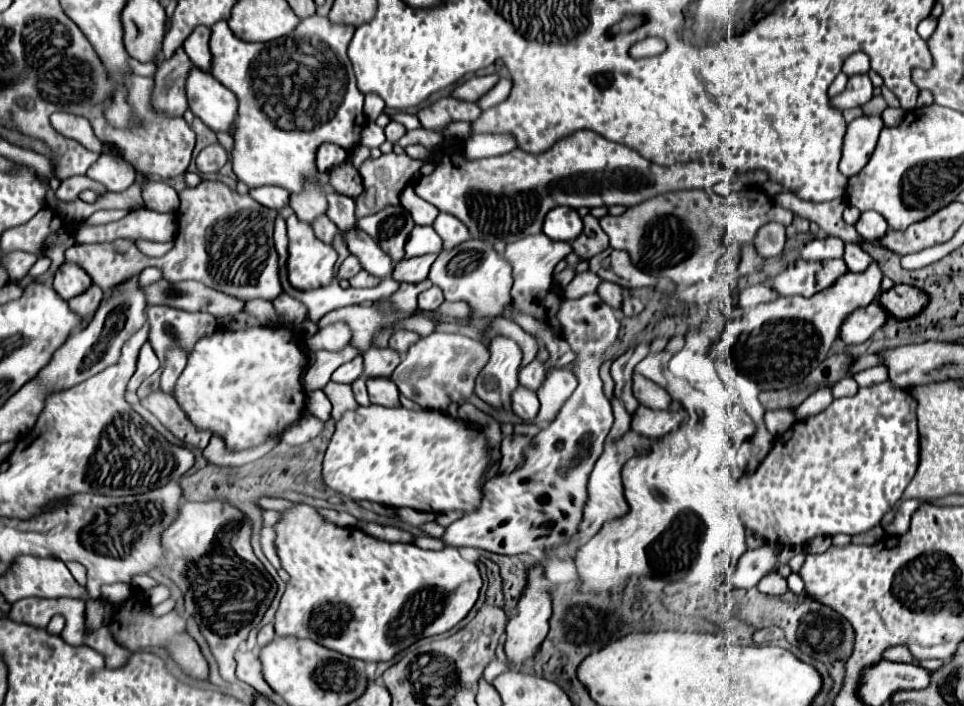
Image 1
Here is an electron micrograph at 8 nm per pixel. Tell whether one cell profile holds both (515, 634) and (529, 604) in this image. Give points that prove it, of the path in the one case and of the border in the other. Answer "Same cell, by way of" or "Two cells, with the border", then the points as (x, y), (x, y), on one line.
Same cell, by way of (527, 623)

